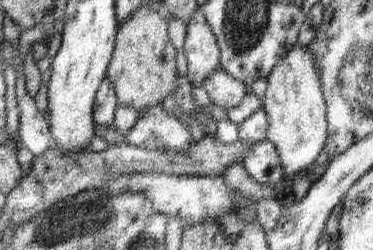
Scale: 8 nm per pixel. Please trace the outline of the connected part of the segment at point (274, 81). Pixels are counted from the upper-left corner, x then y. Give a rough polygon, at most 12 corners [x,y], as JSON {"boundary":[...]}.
{"boundary":[[310,43],[266,80],[267,139],[284,176],[309,172],[330,135]]}

